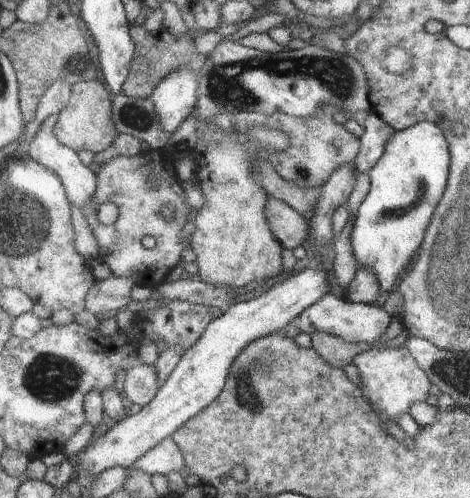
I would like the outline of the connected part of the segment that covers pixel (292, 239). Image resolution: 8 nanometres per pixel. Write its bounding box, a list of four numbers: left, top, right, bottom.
[264,197,308,251]

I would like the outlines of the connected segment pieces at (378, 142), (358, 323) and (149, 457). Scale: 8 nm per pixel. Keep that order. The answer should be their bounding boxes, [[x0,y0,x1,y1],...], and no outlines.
[[353,110,394,173],[295,293,392,342],[132,438,185,475]]

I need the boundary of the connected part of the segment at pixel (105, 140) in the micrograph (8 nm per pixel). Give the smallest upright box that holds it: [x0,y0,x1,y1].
[54,79,116,154]

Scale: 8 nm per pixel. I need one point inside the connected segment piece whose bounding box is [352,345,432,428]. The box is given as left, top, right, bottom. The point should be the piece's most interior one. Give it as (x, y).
(392, 379)

